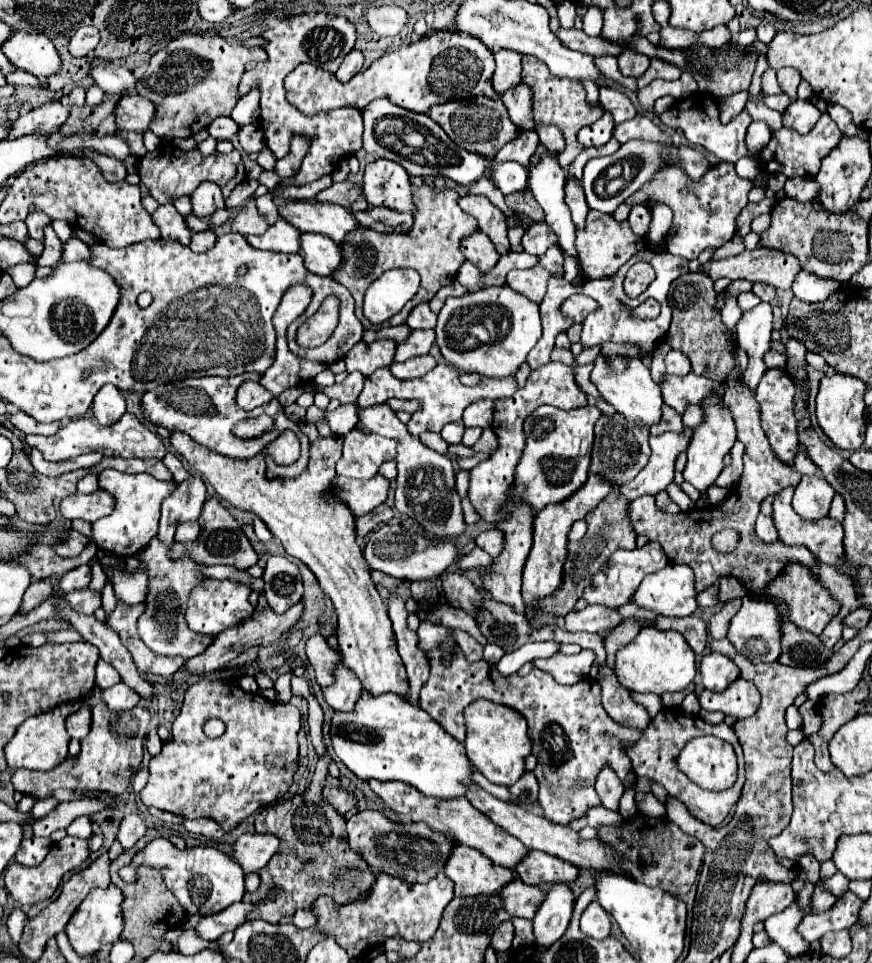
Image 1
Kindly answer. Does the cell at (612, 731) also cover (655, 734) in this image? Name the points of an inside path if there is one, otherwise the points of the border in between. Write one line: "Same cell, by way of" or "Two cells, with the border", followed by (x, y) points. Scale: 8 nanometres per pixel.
Two cells, with the border (638, 777), (631, 759), (627, 756), (623, 746), (631, 745), (640, 740), (644, 729)

